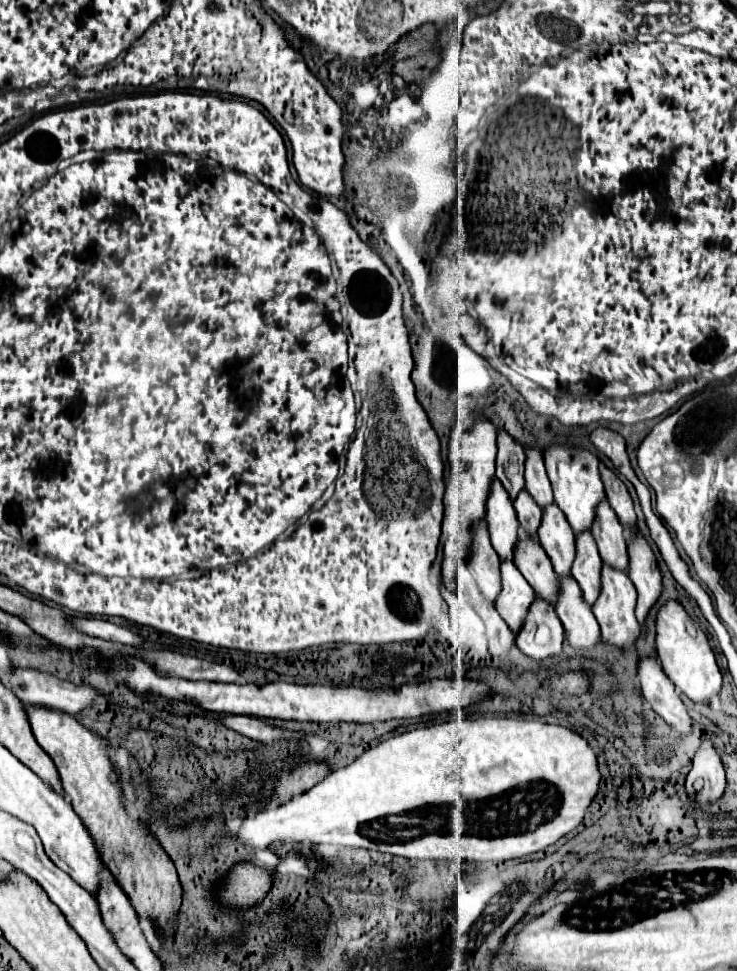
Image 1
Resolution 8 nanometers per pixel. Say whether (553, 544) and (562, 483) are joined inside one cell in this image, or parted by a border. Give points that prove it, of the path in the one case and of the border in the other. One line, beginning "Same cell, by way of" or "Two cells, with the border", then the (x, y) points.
Two cells, with the border (555, 502), (557, 504), (557, 507), (565, 514), (565, 517), (569, 522), (570, 528), (573, 530), (573, 533), (576, 536)

